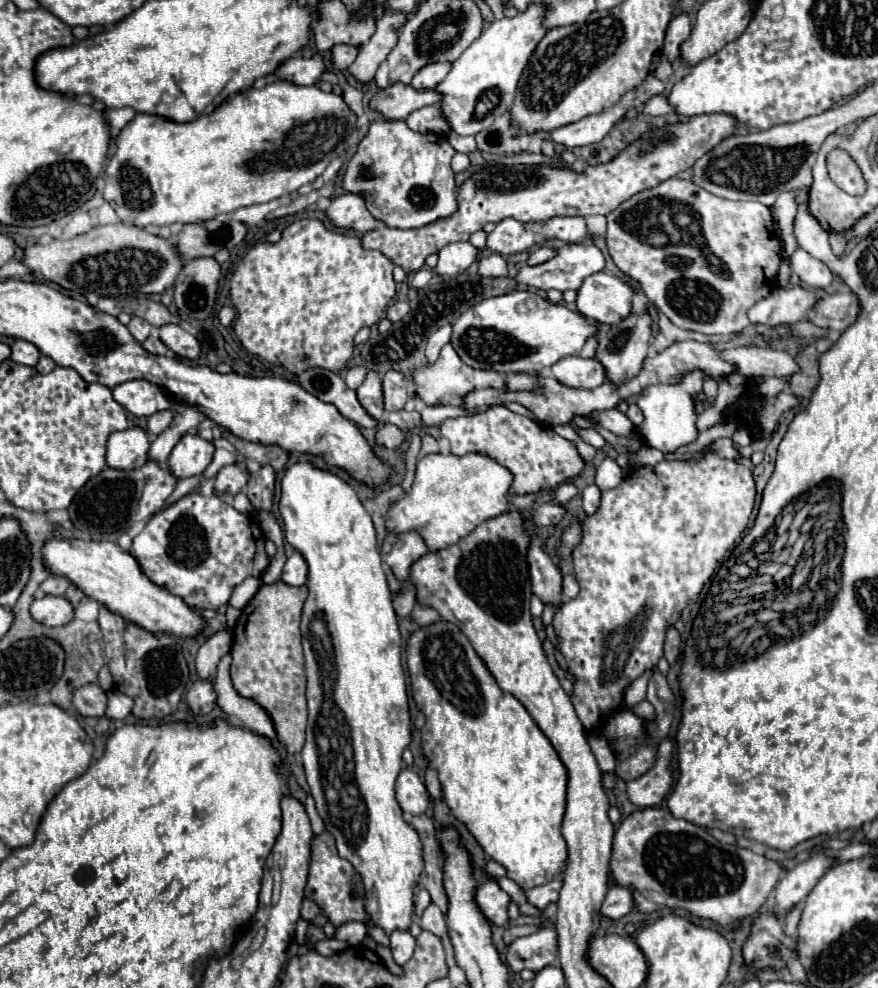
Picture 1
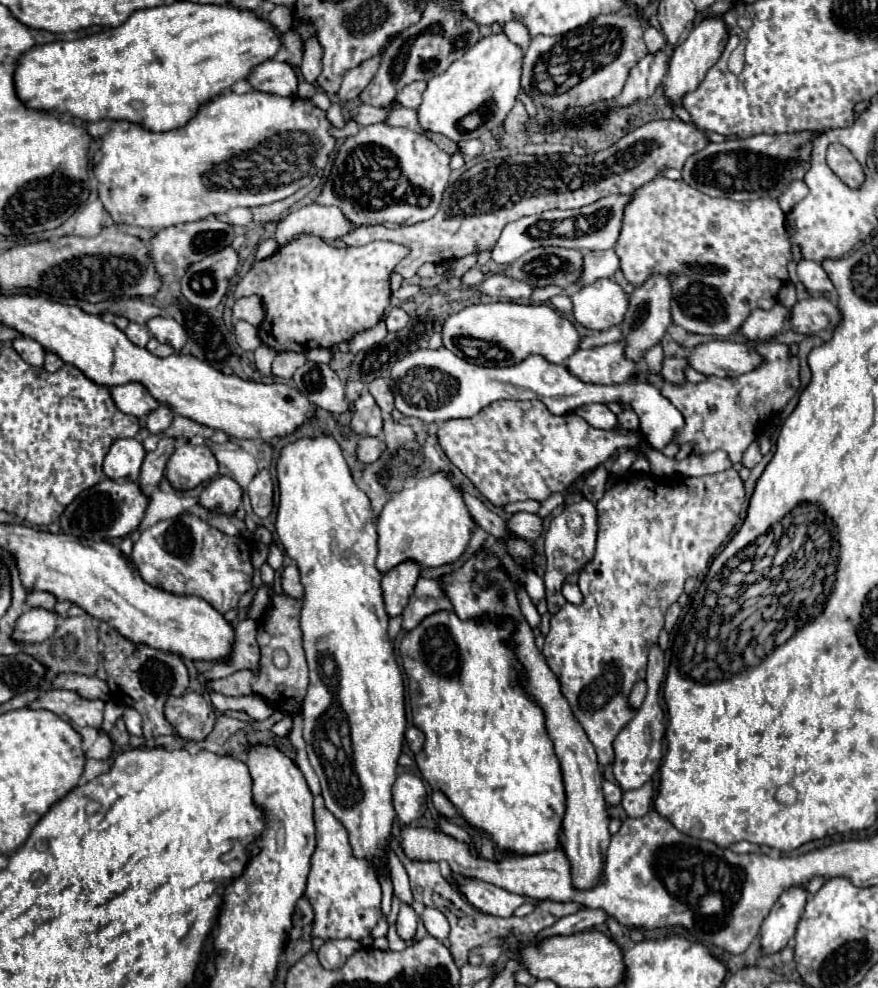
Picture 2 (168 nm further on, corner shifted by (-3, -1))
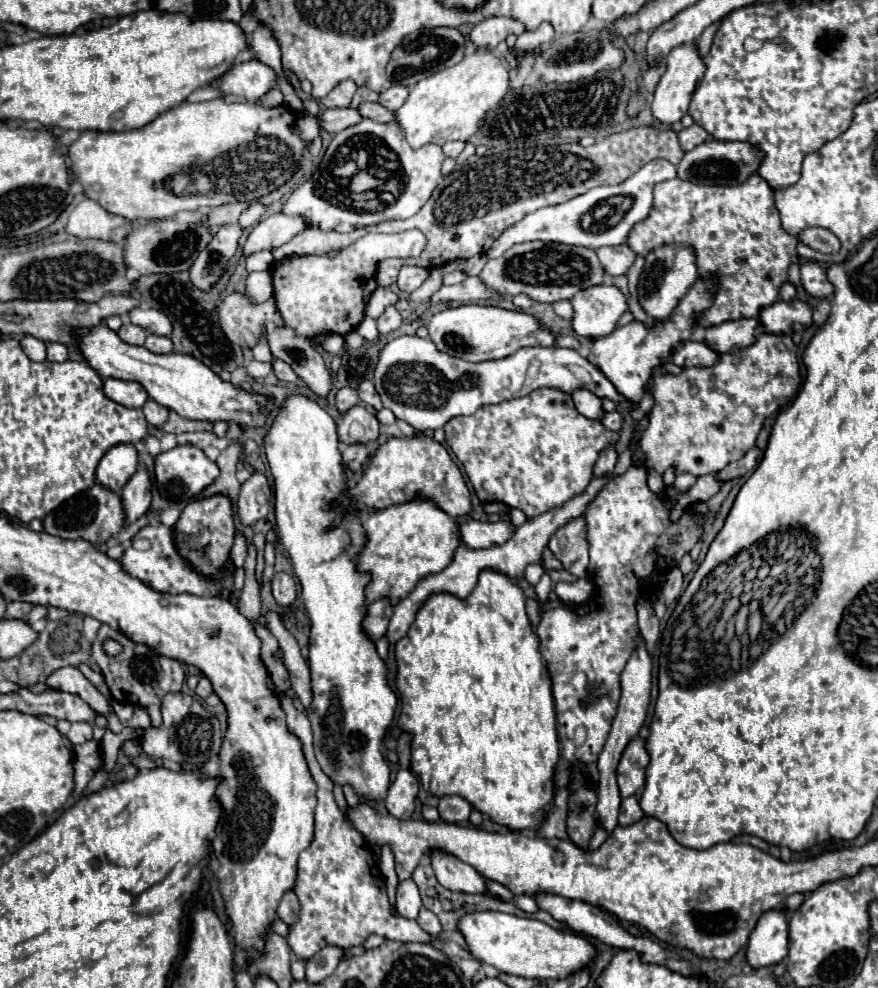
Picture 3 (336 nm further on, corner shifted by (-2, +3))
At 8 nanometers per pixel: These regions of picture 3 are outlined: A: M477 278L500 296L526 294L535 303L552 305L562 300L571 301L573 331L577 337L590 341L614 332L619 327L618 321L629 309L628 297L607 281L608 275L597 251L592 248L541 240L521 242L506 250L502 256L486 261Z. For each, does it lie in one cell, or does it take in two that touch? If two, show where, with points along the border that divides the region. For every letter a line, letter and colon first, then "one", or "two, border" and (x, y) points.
A: two, border (607, 281), (581, 289), (571, 298), (571, 301)

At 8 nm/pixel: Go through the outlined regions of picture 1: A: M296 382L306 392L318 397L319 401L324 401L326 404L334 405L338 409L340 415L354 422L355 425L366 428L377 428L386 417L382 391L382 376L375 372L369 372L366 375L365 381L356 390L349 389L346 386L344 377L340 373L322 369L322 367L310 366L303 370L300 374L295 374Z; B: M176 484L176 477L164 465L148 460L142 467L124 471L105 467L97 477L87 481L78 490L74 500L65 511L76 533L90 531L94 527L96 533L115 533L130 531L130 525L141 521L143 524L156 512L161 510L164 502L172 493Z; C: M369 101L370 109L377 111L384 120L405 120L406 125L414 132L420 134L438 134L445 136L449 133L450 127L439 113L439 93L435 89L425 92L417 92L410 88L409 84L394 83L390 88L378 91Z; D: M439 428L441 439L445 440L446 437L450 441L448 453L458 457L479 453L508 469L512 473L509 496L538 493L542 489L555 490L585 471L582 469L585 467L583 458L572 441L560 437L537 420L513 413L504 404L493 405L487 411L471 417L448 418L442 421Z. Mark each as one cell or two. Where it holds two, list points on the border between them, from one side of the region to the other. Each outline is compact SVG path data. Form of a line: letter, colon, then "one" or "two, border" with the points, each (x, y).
A: two, border (355, 390), (359, 404), (373, 418), (380, 422)
B: one
C: two, border (438, 104), (427, 104), (415, 108), (405, 119)
D: one

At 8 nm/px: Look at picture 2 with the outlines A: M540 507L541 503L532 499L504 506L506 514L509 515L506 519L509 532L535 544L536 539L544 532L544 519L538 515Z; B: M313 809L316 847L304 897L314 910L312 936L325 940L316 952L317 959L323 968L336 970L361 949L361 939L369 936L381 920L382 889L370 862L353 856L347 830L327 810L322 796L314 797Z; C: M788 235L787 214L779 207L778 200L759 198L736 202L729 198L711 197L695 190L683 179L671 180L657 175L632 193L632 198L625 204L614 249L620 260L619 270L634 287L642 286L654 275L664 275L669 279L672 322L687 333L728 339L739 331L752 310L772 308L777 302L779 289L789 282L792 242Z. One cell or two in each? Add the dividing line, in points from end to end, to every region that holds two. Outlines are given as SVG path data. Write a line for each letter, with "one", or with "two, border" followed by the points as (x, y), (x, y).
A: two, border (537, 514), (522, 510), (509, 515)
B: two, border (325, 940), (328, 938), (350, 938), (359, 941)
C: one

